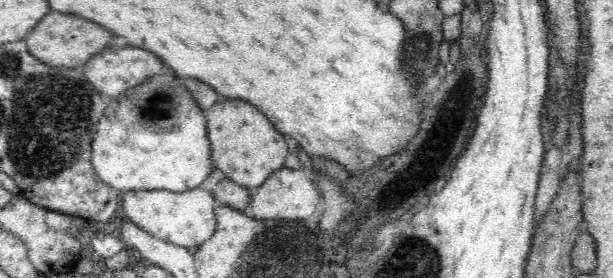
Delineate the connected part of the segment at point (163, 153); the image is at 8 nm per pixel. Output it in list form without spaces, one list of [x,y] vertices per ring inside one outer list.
[[[166,70],[137,86],[125,90],[108,102],[97,124],[92,142],[92,167],[105,185],[118,192],[129,190],[169,190],[183,193],[200,187],[215,168],[207,132],[207,115],[199,107],[183,80]]]

